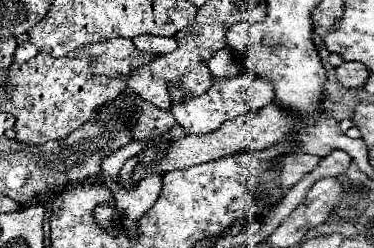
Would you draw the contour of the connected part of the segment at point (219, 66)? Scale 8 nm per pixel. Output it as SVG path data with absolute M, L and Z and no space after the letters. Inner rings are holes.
M224 47L222 51L214 53L212 59L208 61L208 67L212 67L212 75L216 79L222 79L222 77L234 77L240 73L240 67L234 63L232 59L232 51L228 47Z

